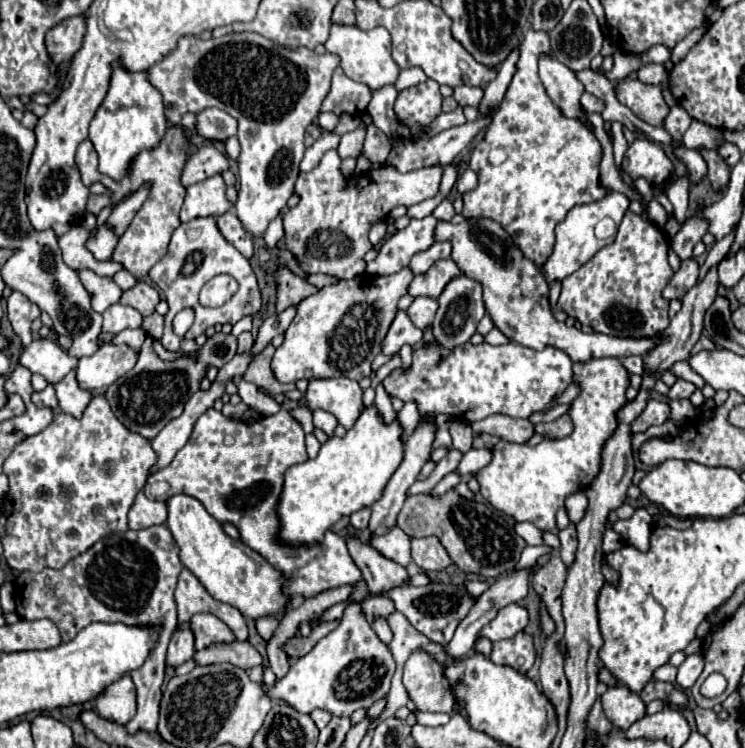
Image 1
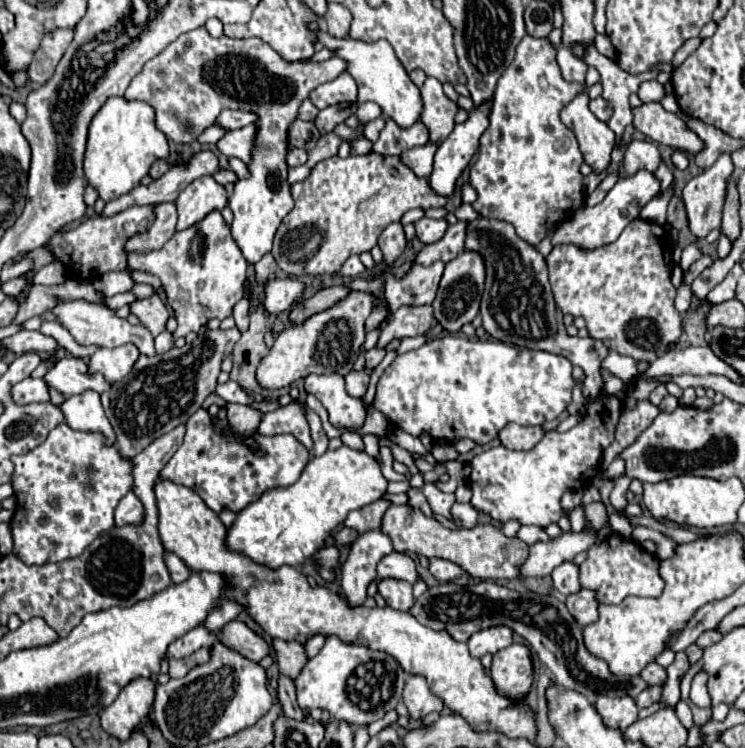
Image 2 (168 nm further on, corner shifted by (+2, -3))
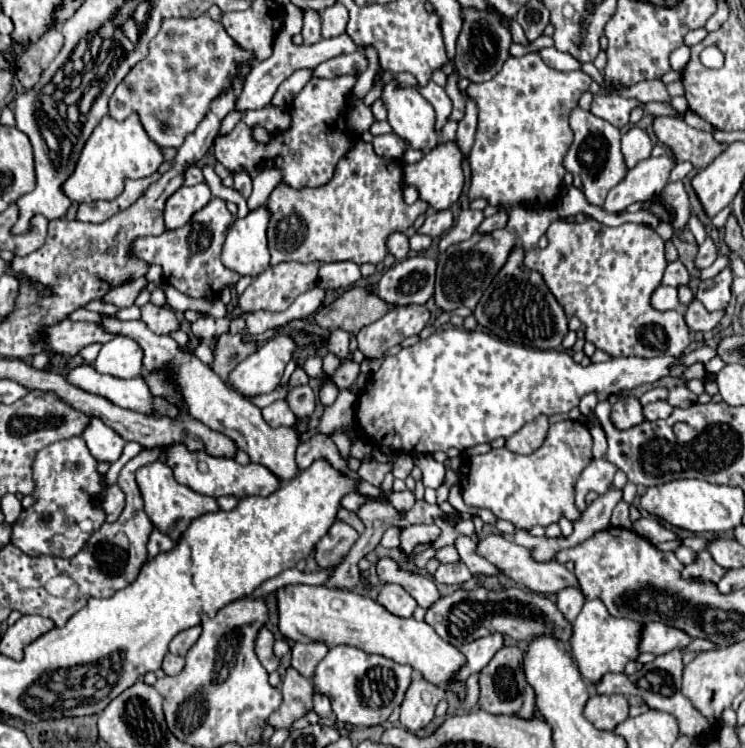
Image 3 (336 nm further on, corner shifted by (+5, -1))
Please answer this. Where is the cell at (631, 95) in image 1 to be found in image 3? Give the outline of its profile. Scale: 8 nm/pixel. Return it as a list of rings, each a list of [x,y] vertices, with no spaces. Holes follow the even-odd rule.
[[[657,117],[653,123],[655,135],[677,157],[677,161],[689,161],[697,169],[705,169],[727,145],[717,143],[711,133],[689,127],[683,119]]]

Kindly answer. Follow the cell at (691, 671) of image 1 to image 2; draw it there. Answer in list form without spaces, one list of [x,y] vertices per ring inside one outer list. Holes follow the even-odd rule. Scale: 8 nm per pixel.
[[[680,699],[680,703],[676,705],[676,715],[678,715],[678,719],[682,721],[682,725],[684,725],[686,729],[690,729],[690,727],[694,725],[694,721],[692,721],[692,713],[690,713],[690,707],[688,707],[686,701]]]

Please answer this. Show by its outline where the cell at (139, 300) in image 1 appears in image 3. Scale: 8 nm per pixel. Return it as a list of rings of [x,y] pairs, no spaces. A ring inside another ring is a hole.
[[[147,303],[141,307],[141,321],[159,335],[169,335],[179,329],[179,321],[175,313],[169,307],[157,307],[153,303]]]

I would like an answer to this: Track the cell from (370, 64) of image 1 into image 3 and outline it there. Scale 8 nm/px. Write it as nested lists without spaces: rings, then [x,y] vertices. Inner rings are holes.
[[[391,81],[385,85],[381,97],[389,111],[389,125],[403,141],[409,143],[411,149],[429,153],[439,145],[435,111],[431,109],[431,103],[417,91],[417,87],[399,89],[397,81]]]

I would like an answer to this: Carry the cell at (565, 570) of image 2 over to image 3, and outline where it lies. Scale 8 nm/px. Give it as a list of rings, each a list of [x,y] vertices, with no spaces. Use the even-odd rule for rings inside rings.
[[[567,587],[557,593],[557,609],[565,615],[567,621],[575,621],[575,617],[581,613],[583,603],[585,603],[585,597],[579,589]]]

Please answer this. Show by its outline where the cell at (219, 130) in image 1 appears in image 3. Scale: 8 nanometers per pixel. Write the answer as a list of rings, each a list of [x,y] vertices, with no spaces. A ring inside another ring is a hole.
[[[293,3],[285,5],[285,7],[283,7],[283,29],[279,29],[279,37],[275,39],[273,55],[271,55],[267,61],[261,61],[261,63],[255,63],[255,65],[253,65],[251,73],[249,73],[247,79],[245,79],[245,87],[243,87],[241,97],[237,99],[237,107],[235,107],[235,109],[239,109],[239,111],[261,109],[261,107],[265,107],[265,105],[271,101],[271,97],[275,95],[277,87],[279,87],[291,73],[295,73],[297,69],[305,69],[305,67],[315,69],[315,65],[321,65],[323,61],[327,61],[327,59],[331,59],[331,57],[359,51],[359,47],[351,41],[351,37],[347,37],[347,33],[337,35],[337,37],[331,37],[331,39],[321,39],[321,41],[315,43],[315,45],[293,45],[291,37],[301,31],[301,25],[303,25],[303,11],[301,11],[299,7],[295,7]]]

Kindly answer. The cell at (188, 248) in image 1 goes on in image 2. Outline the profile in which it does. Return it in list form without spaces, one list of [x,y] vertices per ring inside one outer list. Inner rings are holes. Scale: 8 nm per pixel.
[[[212,211],[186,231],[176,231],[160,251],[144,255],[130,253],[128,267],[152,273],[162,281],[166,301],[174,309],[174,317],[178,321],[178,327],[172,333],[174,339],[200,331],[200,327],[210,319],[222,321],[230,317],[234,305],[244,297],[242,281],[248,271],[248,263],[242,259],[242,251],[238,251],[238,245],[230,235],[230,227],[224,223],[220,211]]]

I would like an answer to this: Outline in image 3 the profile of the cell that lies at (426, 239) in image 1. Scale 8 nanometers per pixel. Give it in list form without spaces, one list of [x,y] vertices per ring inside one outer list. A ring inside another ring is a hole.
[[[445,209],[445,211],[437,211],[433,215],[427,215],[427,219],[425,219],[423,227],[419,229],[419,233],[439,237],[447,229],[451,229],[451,225],[453,225],[453,213],[451,213],[451,209]]]

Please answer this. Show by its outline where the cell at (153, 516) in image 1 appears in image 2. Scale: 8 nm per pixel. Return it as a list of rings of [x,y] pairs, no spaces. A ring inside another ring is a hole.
[[[128,491],[118,507],[116,507],[116,513],[114,513],[114,519],[116,519],[116,525],[118,527],[124,527],[124,525],[134,525],[134,523],[142,523],[142,515],[144,515],[144,507],[142,507],[142,501],[134,495],[134,491]]]

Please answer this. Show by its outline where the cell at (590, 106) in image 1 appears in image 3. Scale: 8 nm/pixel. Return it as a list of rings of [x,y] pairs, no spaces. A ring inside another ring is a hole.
[[[599,93],[593,97],[591,113],[609,121],[615,127],[625,127],[629,123],[629,113],[633,107],[643,107],[637,99],[623,99],[617,95]]]

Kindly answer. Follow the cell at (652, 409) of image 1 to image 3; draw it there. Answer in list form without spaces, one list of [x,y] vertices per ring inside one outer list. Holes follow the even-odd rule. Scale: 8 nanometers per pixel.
[[[627,397],[625,401],[619,399],[617,403],[613,403],[611,421],[613,421],[615,427],[619,427],[619,429],[629,429],[629,427],[633,427],[633,425],[643,423],[641,403],[639,403],[635,397]]]

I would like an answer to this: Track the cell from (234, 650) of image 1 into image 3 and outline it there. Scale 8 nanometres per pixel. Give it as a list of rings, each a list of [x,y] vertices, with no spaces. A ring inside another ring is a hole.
[[[173,653],[165,655],[165,659],[163,659],[163,671],[165,671],[165,675],[177,675],[177,673],[181,673],[183,667],[185,667],[185,659],[183,657],[173,655]]]

